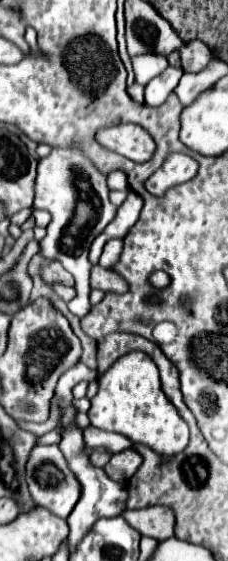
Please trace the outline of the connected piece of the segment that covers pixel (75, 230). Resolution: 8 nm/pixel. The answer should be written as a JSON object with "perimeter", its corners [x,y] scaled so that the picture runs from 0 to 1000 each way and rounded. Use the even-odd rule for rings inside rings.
{"perimeter":[[[232,266],[215,280],[171,283],[145,369],[206,373],[232,387],[206,401],[206,419],[180,426],[180,451],[197,462],[268,465],[276,476],[329,494],[338,529],[311,533],[294,547],[320,561],[364,565],[399,551],[390,483],[408,472],[382,458],[382,447],[408,426],[496,394],[513,380],[513,369],[478,358],[469,312],[382,287],[346,266]]]}

